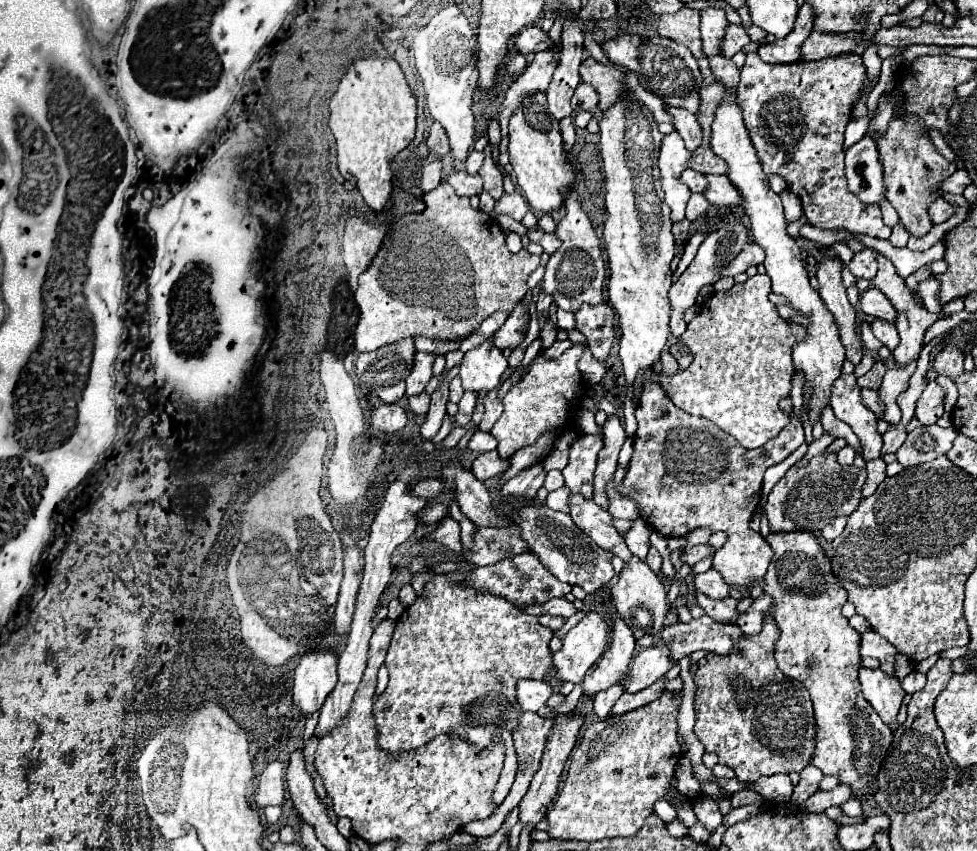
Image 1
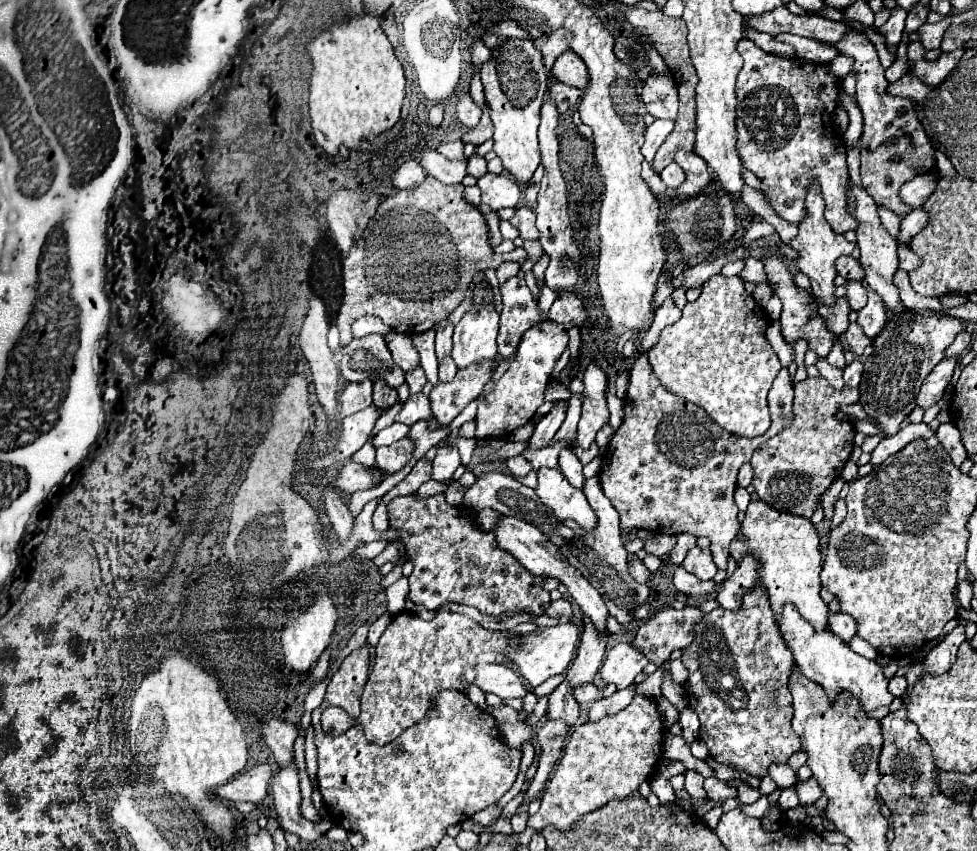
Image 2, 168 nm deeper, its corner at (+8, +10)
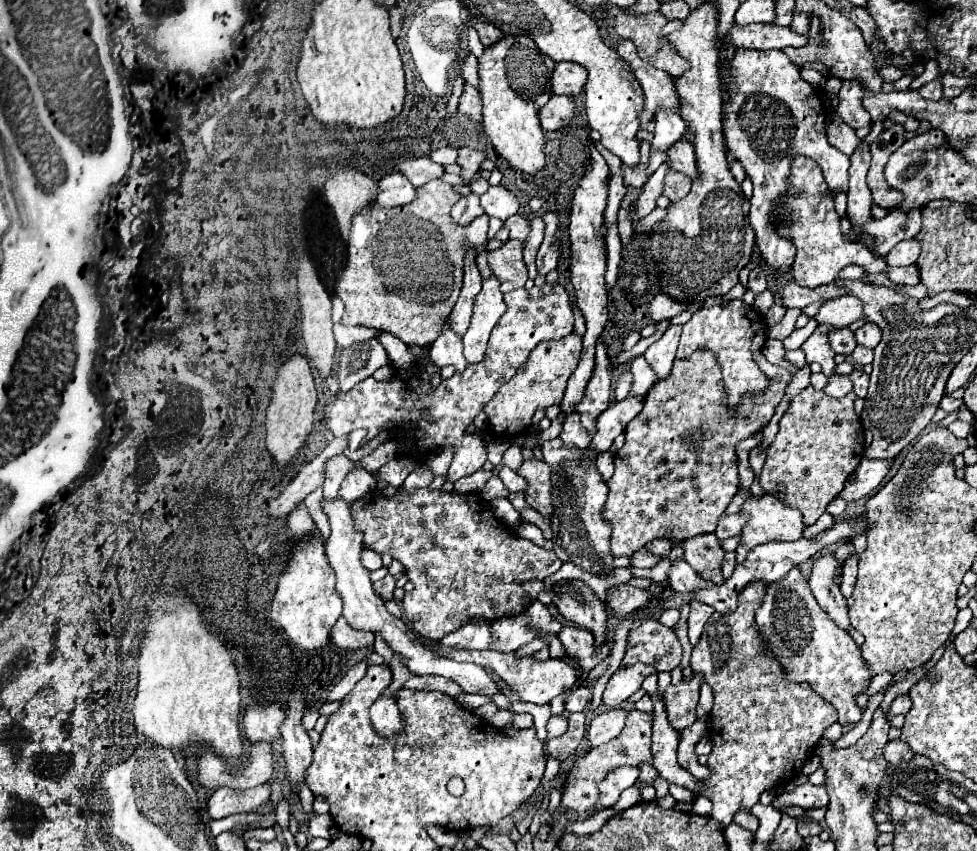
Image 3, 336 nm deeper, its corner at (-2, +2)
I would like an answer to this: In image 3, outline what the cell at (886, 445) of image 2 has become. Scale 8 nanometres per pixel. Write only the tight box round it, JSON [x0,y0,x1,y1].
[840,458,892,502]

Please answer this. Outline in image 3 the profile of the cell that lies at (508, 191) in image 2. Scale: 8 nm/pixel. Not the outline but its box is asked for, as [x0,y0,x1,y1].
[480,186,520,220]

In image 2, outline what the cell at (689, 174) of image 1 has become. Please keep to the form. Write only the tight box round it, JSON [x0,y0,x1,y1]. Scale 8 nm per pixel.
[660,162,684,188]

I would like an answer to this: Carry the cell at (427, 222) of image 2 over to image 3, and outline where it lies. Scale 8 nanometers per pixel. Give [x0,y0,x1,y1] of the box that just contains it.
[336,180,488,346]

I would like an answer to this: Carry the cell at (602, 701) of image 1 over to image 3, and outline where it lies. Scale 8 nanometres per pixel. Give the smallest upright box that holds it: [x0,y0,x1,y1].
[566,688,592,712]

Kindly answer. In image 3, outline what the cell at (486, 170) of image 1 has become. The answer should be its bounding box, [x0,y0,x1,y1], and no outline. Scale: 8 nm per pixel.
[458,84,482,124]

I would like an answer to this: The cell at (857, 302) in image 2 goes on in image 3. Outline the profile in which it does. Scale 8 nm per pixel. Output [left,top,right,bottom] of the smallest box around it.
[814,294,864,328]

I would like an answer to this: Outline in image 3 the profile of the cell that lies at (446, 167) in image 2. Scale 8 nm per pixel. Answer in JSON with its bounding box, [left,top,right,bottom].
[396,158,444,186]

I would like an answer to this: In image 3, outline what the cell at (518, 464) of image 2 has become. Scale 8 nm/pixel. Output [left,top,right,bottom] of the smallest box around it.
[502,444,524,472]

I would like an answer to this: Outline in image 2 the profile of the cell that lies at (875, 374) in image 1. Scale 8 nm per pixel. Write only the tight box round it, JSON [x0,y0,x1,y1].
[844,360,862,388]

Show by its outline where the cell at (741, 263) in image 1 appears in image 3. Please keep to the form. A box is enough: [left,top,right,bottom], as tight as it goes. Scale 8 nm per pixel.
[648,292,688,322]

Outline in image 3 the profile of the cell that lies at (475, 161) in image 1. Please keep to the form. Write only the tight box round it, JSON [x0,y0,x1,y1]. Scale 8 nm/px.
[430,148,458,166]

